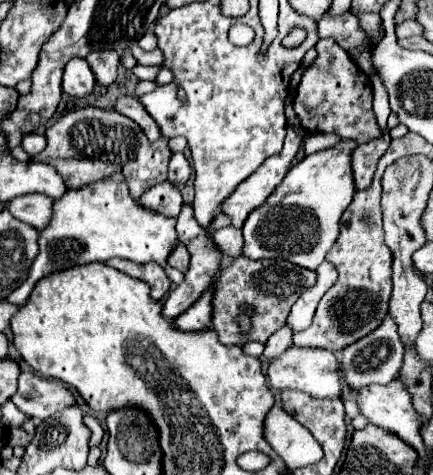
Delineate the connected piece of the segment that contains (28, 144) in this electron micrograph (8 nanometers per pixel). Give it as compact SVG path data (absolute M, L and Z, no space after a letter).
M28 134L24 136L22 140L22 148L30 154L30 156L36 156L40 154L44 148L46 148L46 138L42 134Z

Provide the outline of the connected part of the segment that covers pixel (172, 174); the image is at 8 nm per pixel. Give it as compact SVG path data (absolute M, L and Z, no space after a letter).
M174 154L170 160L170 168L168 168L168 180L172 184L180 184L186 182L190 178L190 164L184 158L184 154Z

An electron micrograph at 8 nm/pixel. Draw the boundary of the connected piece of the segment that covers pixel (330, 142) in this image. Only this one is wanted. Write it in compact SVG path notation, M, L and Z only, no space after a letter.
M308 134L304 138L304 152L306 154L314 154L326 148L332 148L340 142L340 138L336 138L334 134Z

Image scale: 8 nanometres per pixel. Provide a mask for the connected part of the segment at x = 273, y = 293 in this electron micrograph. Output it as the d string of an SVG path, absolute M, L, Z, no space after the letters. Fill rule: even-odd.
M240 256L230 262L228 268L222 270L220 282L214 296L214 314L212 324L218 332L218 340L226 346L244 346L246 342L262 342L266 344L268 338L286 324L286 316L290 314L290 308L294 302L304 294L308 288L312 288L318 280L318 274L300 268L288 260L250 260L246 256ZM244 306L250 306L252 312L250 318L250 330L242 332L240 328L240 316L244 316Z

